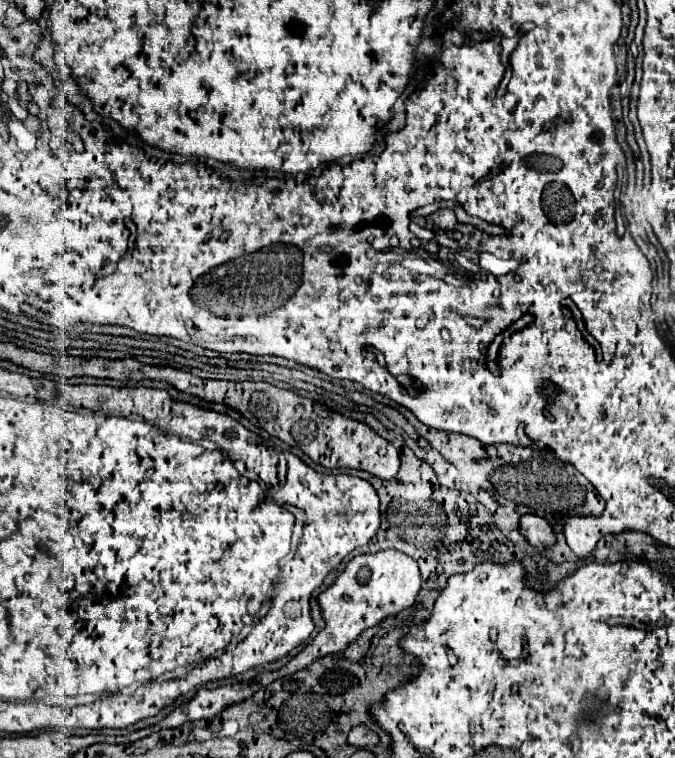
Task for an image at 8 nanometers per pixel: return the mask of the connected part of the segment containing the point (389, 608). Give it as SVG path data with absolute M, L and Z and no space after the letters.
M385 549L379 553L369 553L369 555L357 555L353 557L343 573L333 581L333 585L317 597L321 615L325 619L323 631L317 633L317 637L303 649L299 651L291 661L277 671L263 672L259 683L265 687L285 675L293 675L301 671L305 665L311 661L325 657L329 653L337 653L345 649L351 641L355 641L367 627L377 625L381 619L387 615L399 613L415 603L415 597L421 589L421 579L419 579L419 567L417 561L411 559L409 555L397 551L397 549Z

